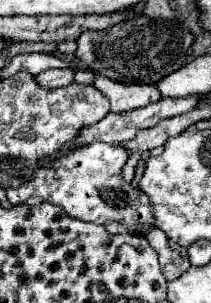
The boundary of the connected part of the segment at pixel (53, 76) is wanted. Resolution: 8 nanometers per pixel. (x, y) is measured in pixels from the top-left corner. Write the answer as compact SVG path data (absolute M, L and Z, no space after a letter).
M48 69L36 75L36 81L40 81L42 87L64 87L74 83L74 69Z

